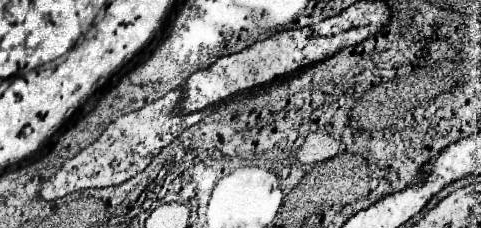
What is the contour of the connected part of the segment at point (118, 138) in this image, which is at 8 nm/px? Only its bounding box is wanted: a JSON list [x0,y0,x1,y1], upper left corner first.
[39,90,215,200]

